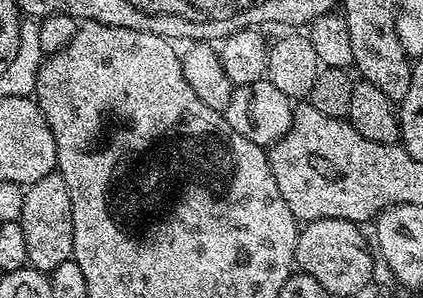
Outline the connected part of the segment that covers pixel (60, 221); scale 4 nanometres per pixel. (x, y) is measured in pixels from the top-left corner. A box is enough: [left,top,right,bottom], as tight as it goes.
[21,171,74,274]

